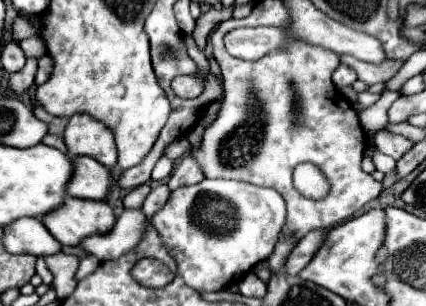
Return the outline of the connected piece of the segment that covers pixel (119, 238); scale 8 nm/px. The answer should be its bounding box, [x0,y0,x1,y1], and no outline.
[80,208,148,262]

